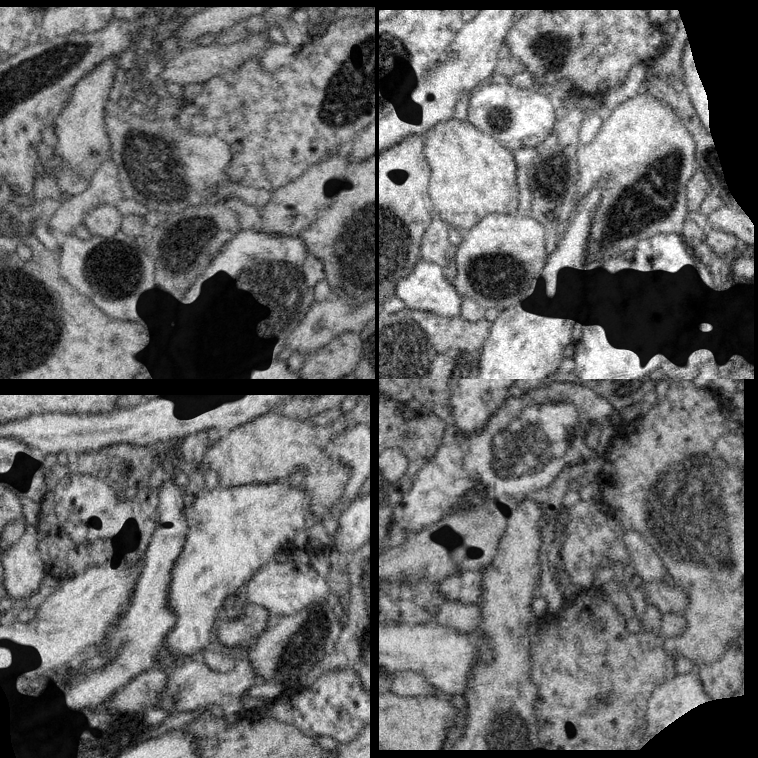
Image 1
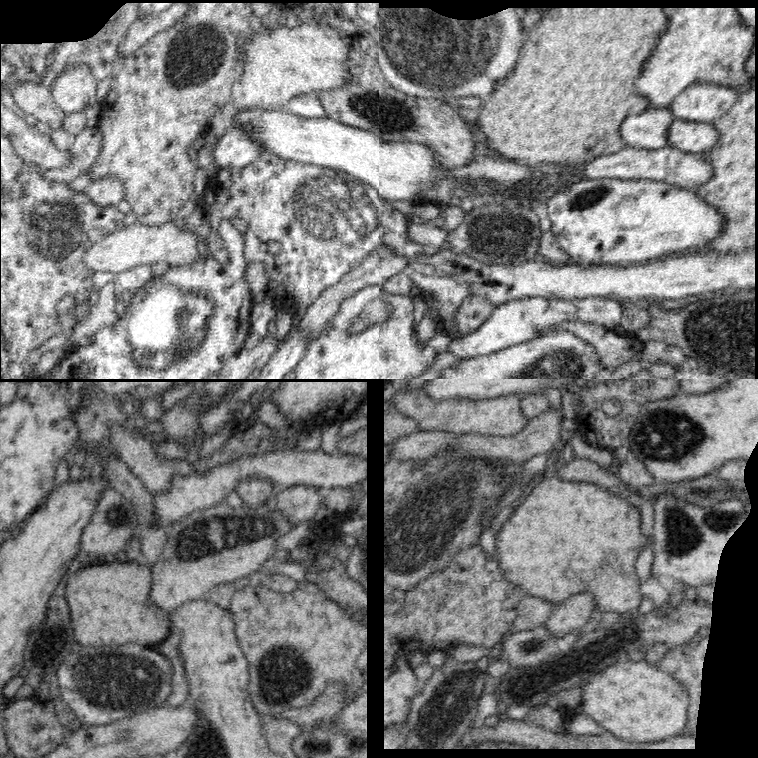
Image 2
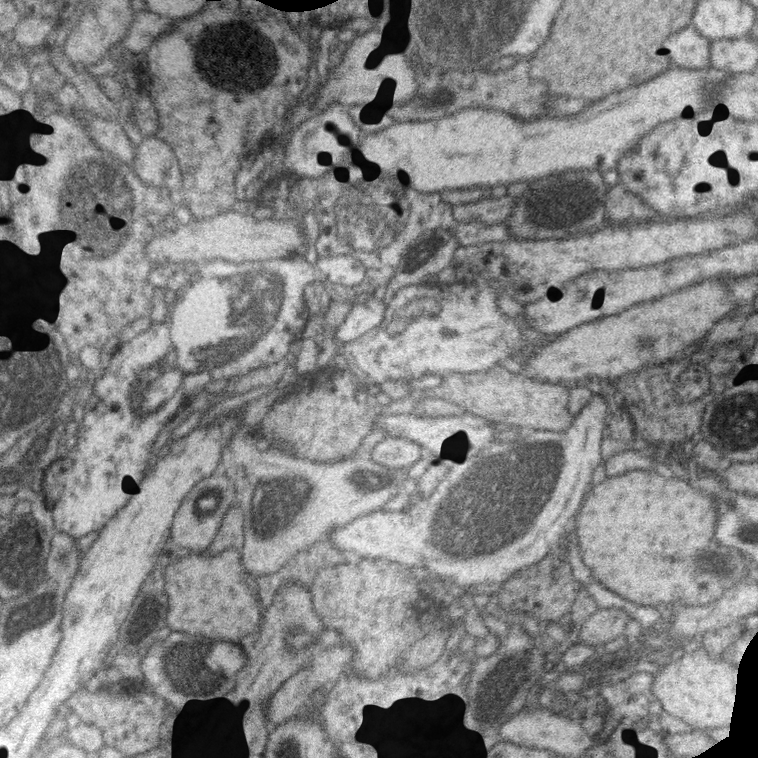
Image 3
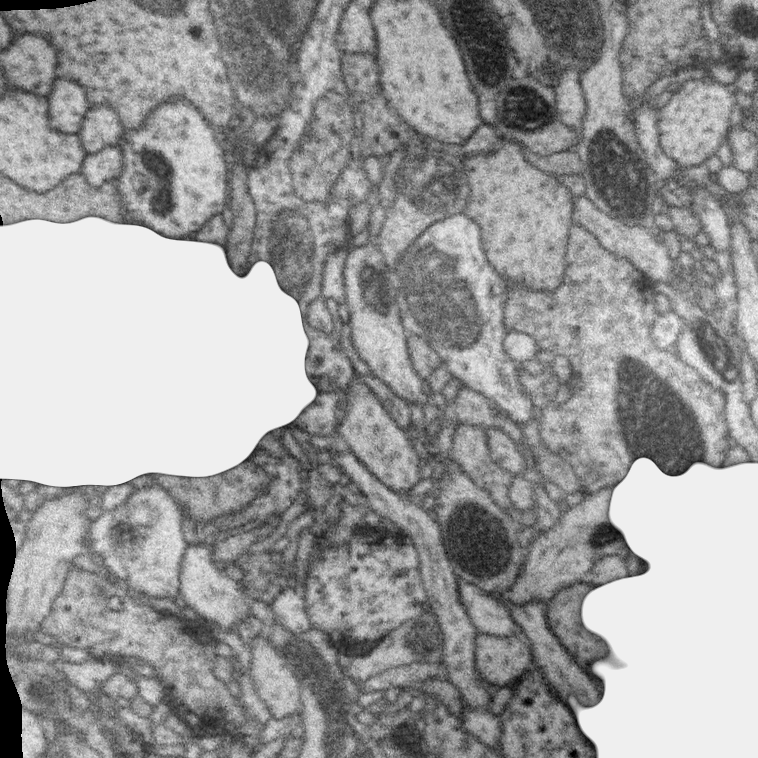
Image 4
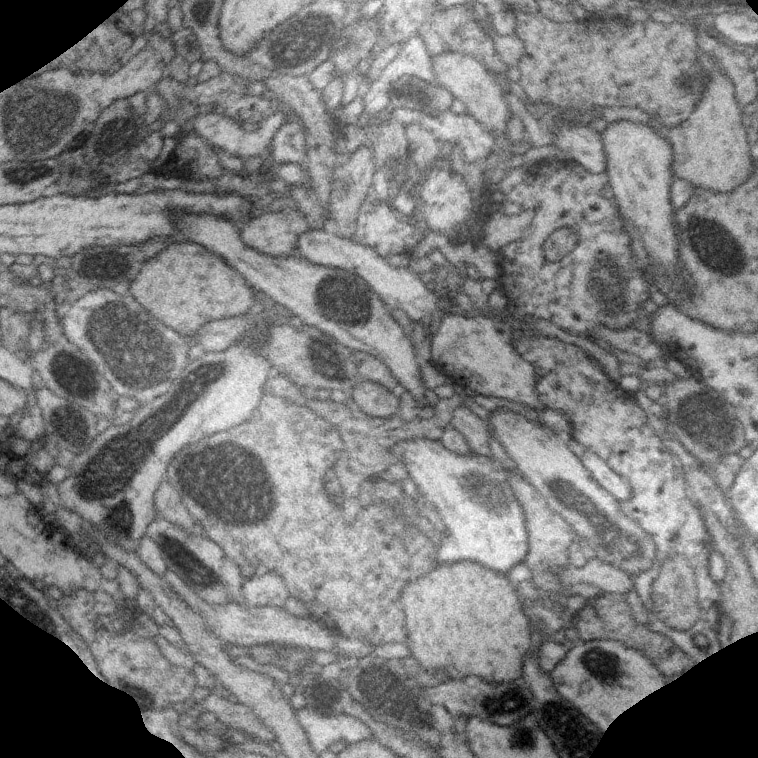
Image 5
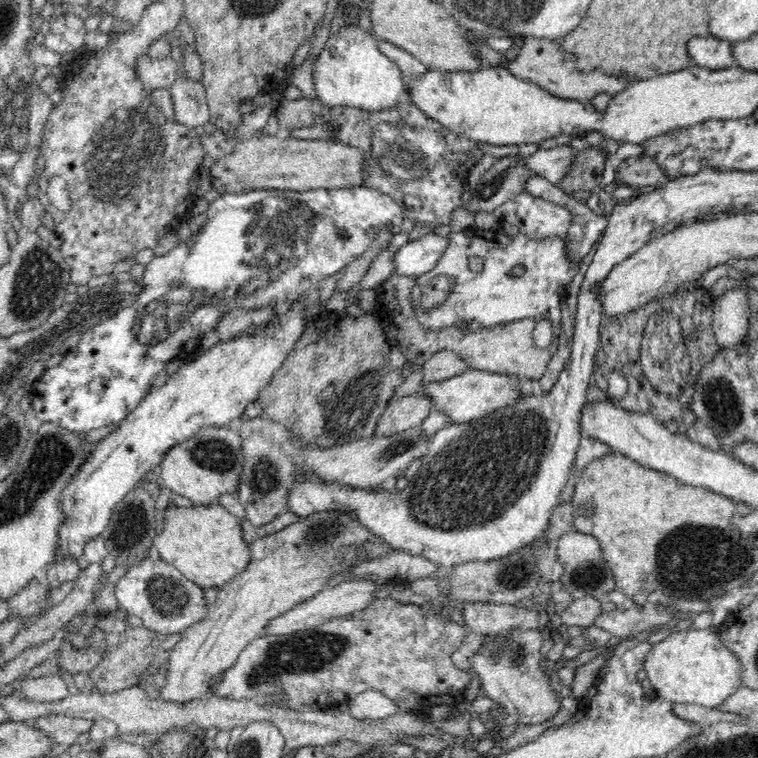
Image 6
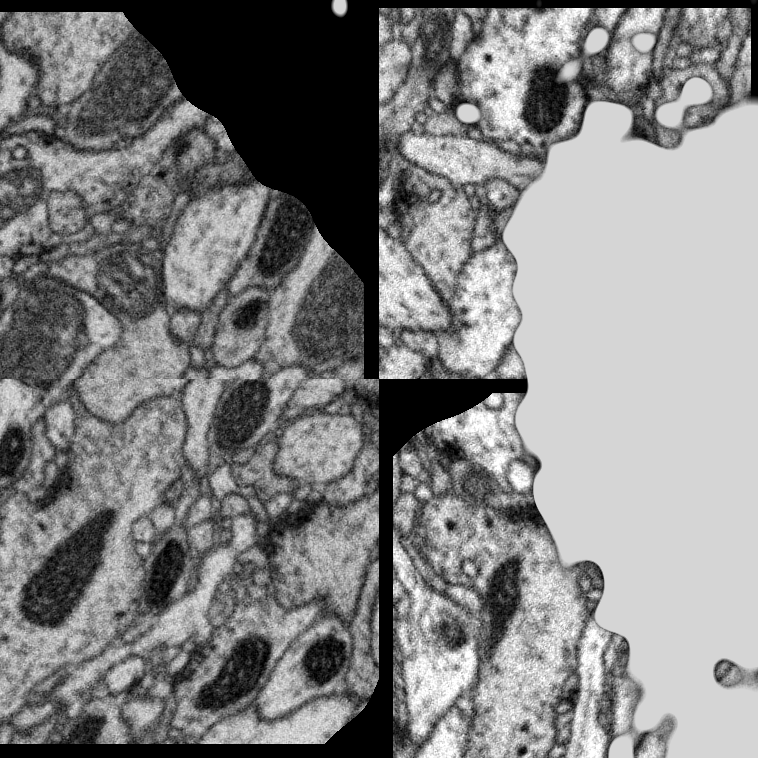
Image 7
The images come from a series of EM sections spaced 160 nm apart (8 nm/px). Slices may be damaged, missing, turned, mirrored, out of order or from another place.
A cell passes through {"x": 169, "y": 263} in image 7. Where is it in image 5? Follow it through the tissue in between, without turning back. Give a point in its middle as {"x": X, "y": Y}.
{"x": 617, "y": 689}

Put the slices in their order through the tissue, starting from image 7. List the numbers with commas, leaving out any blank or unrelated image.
7, 4, 5, 2, 3, 6, 1

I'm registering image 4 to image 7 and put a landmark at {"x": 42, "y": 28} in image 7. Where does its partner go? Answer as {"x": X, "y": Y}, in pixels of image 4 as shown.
{"x": 157, "y": 108}

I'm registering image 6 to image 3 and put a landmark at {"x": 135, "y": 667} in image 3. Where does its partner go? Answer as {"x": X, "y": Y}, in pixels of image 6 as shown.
{"x": 115, "y": 588}

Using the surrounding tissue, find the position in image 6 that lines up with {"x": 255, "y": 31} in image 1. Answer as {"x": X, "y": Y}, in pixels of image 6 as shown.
{"x": 374, "y": 743}

